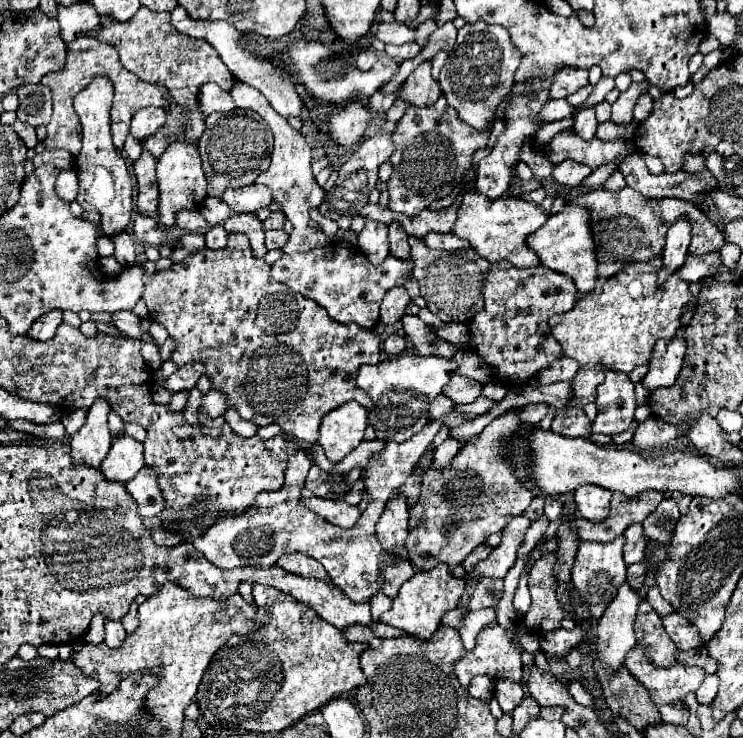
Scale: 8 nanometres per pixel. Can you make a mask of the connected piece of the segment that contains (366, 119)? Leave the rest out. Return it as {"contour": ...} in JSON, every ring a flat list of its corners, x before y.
{"contour":[[358,101,344,107,336,107,330,115,330,135,334,143,350,147,364,137,364,131,372,119,368,107,362,107]]}

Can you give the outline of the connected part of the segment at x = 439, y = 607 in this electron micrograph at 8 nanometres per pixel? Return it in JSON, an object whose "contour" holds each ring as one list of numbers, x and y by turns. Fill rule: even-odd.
{"contour":[[440,563,438,567,434,567,430,571,418,571,414,577,410,577,400,587,400,591,392,603,392,609,388,613,384,613,380,617,380,621,386,625,392,625,396,629,410,631,410,635,430,639,436,633,442,615,458,605,458,601,464,593,464,585,466,585,466,579,454,577,450,573,450,569,446,567,446,563]]}

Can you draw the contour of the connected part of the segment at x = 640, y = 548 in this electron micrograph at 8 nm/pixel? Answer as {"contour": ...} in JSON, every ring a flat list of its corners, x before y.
{"contour":[[630,525,624,533,624,561,626,565,640,563,644,559,644,547,646,547,646,537,642,531,642,525]]}

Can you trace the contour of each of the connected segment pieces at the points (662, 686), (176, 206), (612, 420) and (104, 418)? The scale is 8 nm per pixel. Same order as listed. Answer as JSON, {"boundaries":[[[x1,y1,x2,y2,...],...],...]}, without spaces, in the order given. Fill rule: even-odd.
{"boundaries":[[[640,645,626,655,626,667,650,691,650,697,656,705,678,703,688,693,694,693,704,679,704,673,698,669,680,671,680,665,668,669,654,667,646,661]],[[188,139,174,141,166,147,162,157,158,159,156,167,156,177,158,177,158,187,160,187,160,205,158,205,158,215,160,223,170,227,174,225,174,213,180,209,196,209,202,205,202,199,206,197,206,175,200,167,200,155,198,155,198,145,190,143]],[[604,367,604,383,596,391,598,415,592,421,592,433,622,433,634,421,638,407,634,399,634,383,626,373,618,373]],[[96,399,86,413,84,425,70,439,74,463,100,467,112,445,112,435,108,431,108,415,110,405,106,403,106,399]]]}

